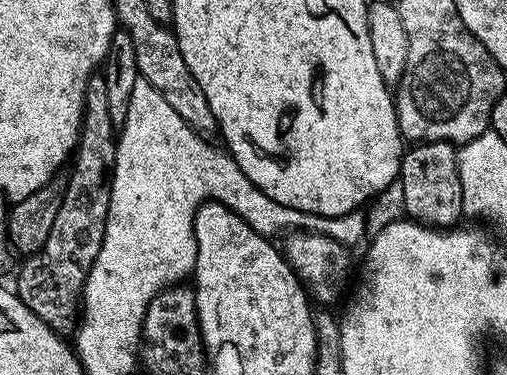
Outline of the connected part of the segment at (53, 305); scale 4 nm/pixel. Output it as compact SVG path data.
M94 74L85 83L85 109L81 112L81 135L77 137L75 155L71 160L73 173L68 173L63 194L63 206L59 206L59 214L55 218L55 226L51 226L51 234L47 242L43 242L43 250L24 261L25 264L16 273L17 297L34 312L51 330L58 334L72 333L79 324L79 301L83 296L85 278L103 246L105 223L109 217L109 203L111 202L111 186L113 185L113 171L117 157L118 125L111 122L111 114L107 107L107 82L104 75Z

